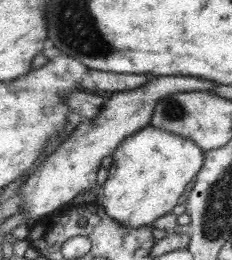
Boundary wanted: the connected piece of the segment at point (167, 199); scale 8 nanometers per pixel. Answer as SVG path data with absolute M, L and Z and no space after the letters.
M150 124L131 137L128 141L124 139L112 155L110 174L96 203L104 207L111 219L127 227L140 228L151 226L158 217L172 212L186 185L203 170L206 153L194 141Z

